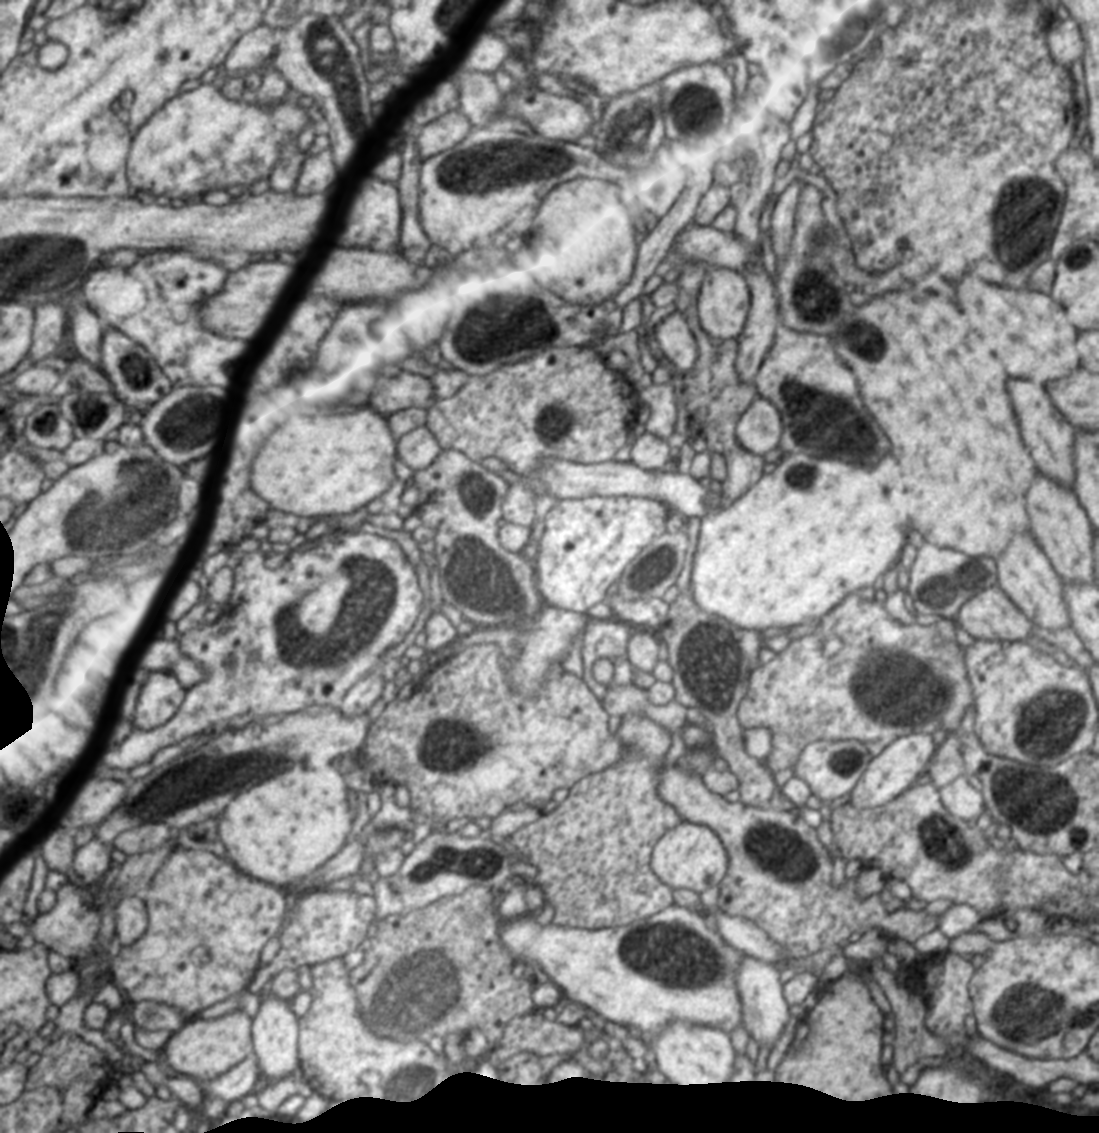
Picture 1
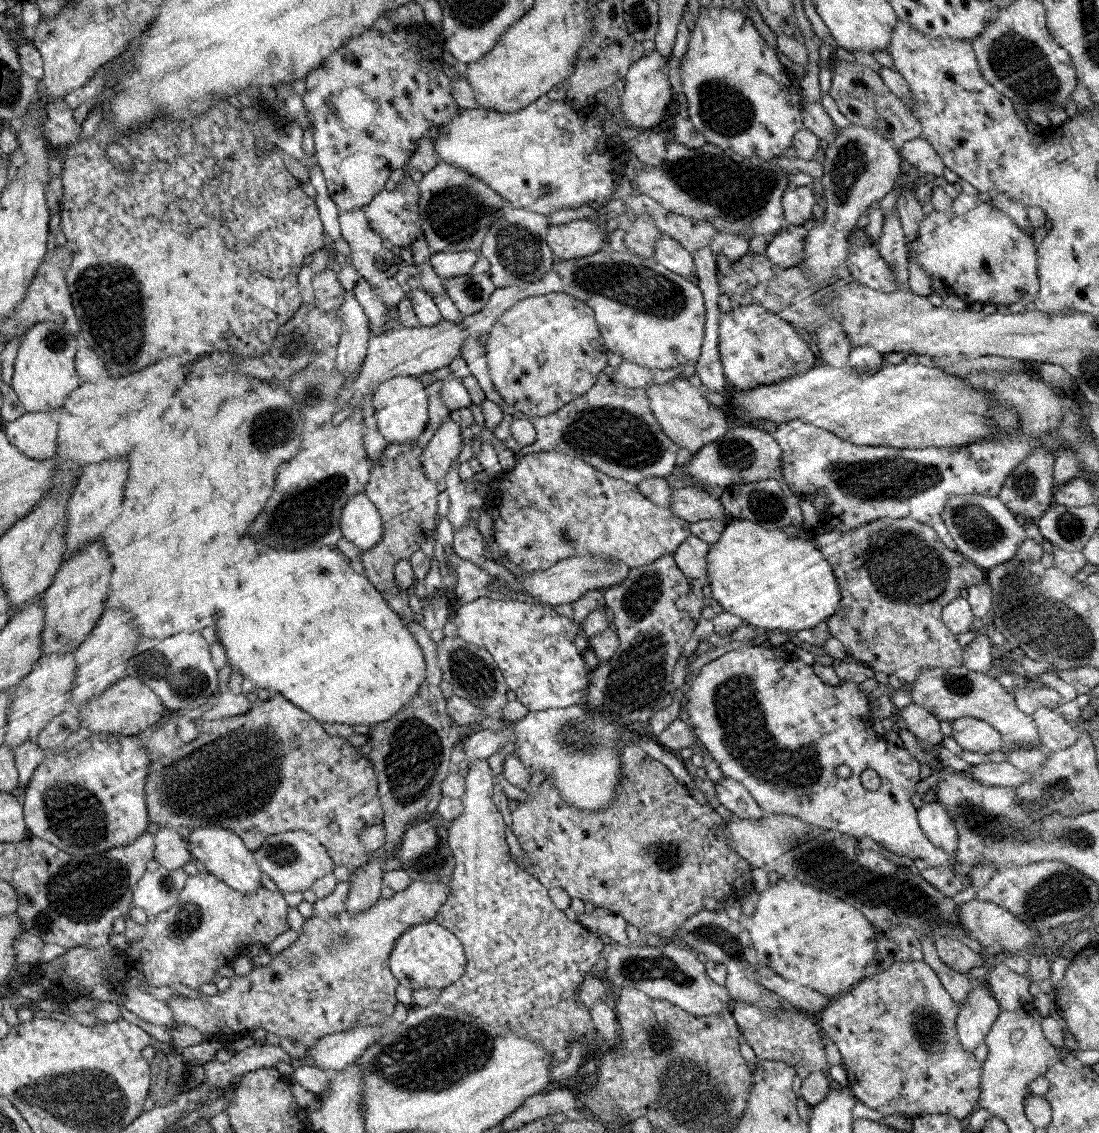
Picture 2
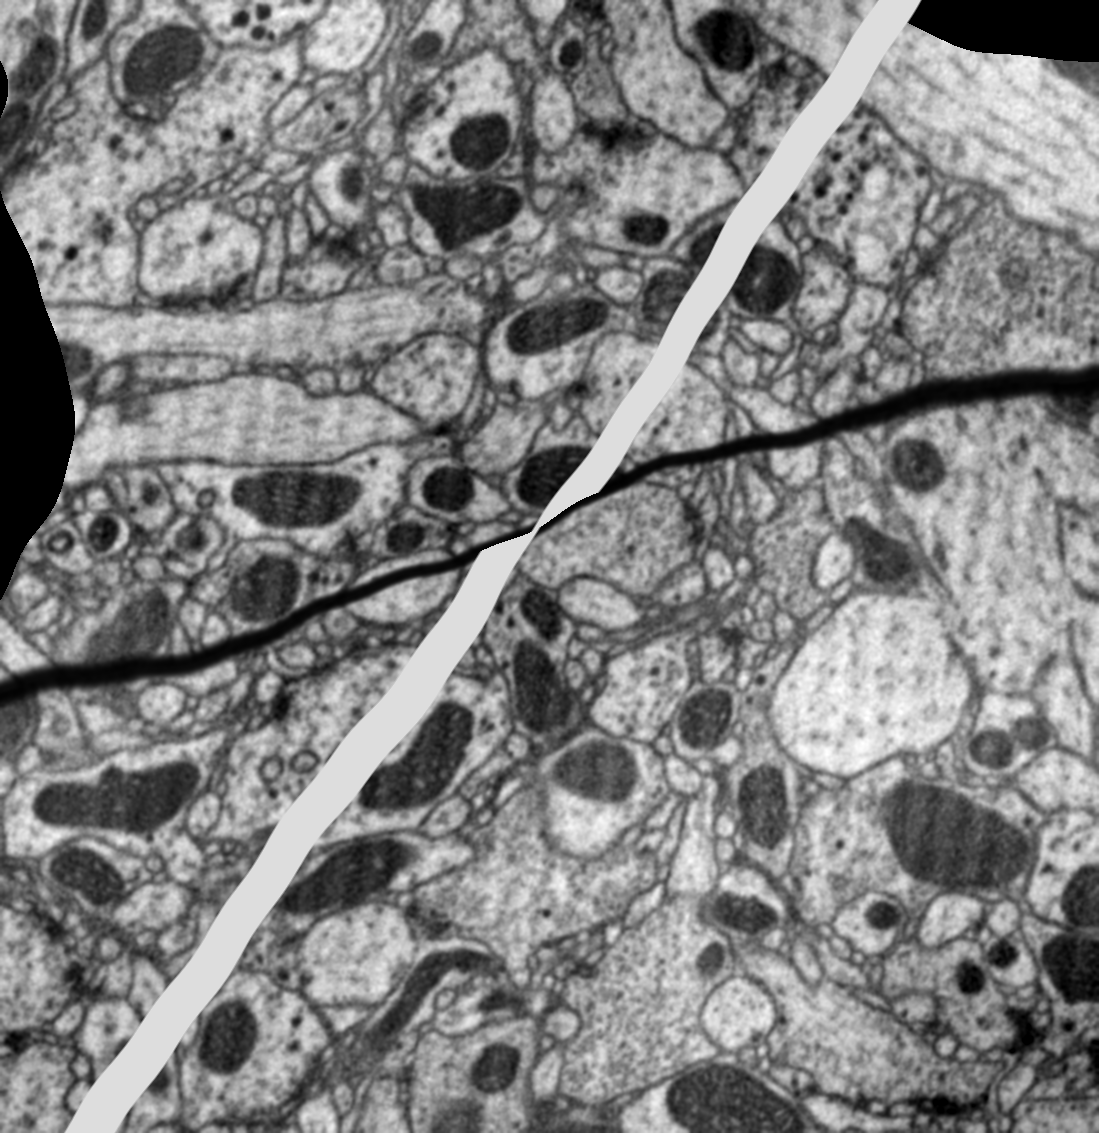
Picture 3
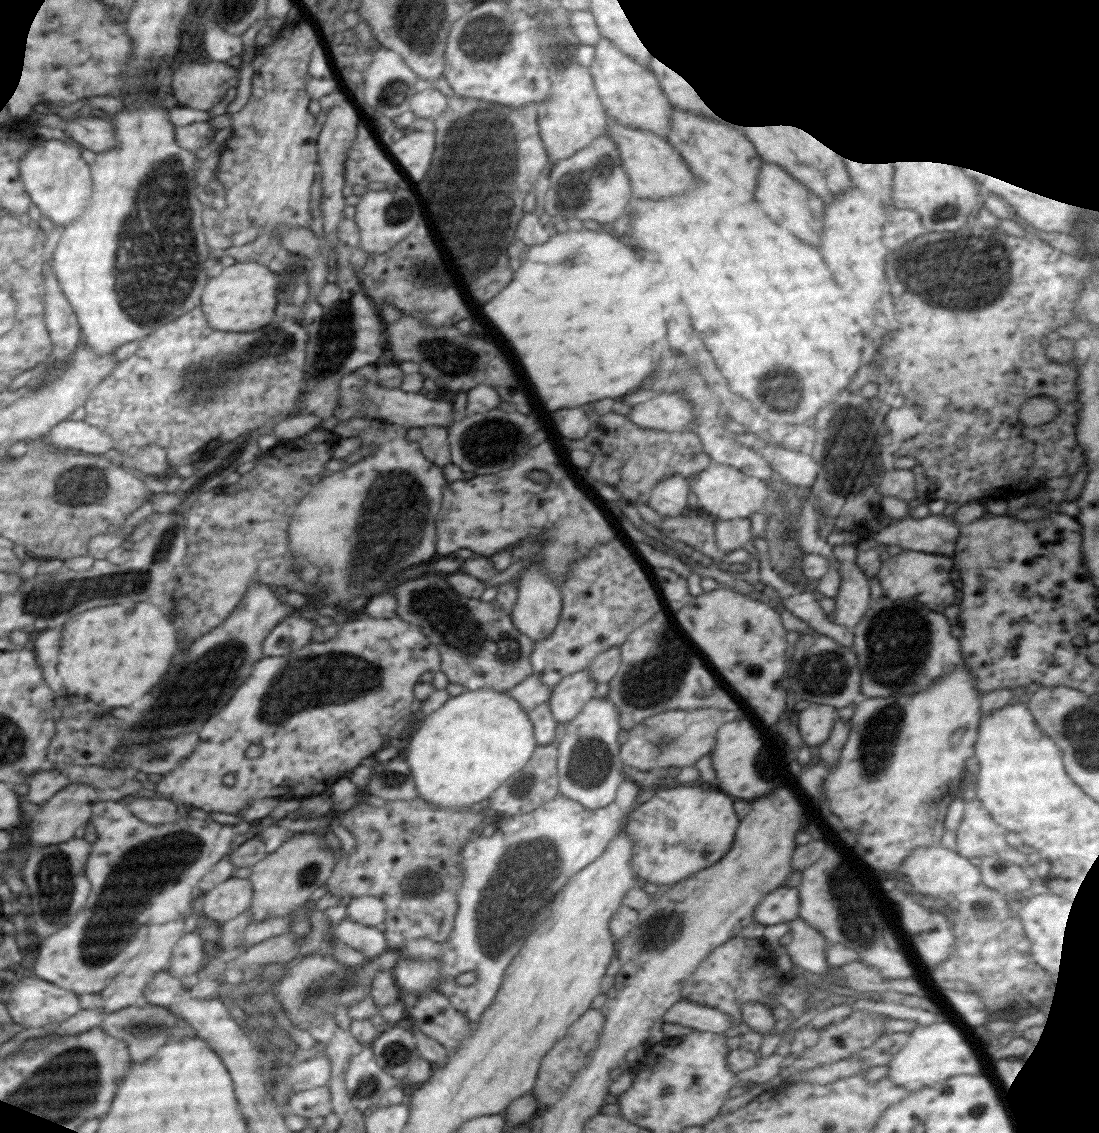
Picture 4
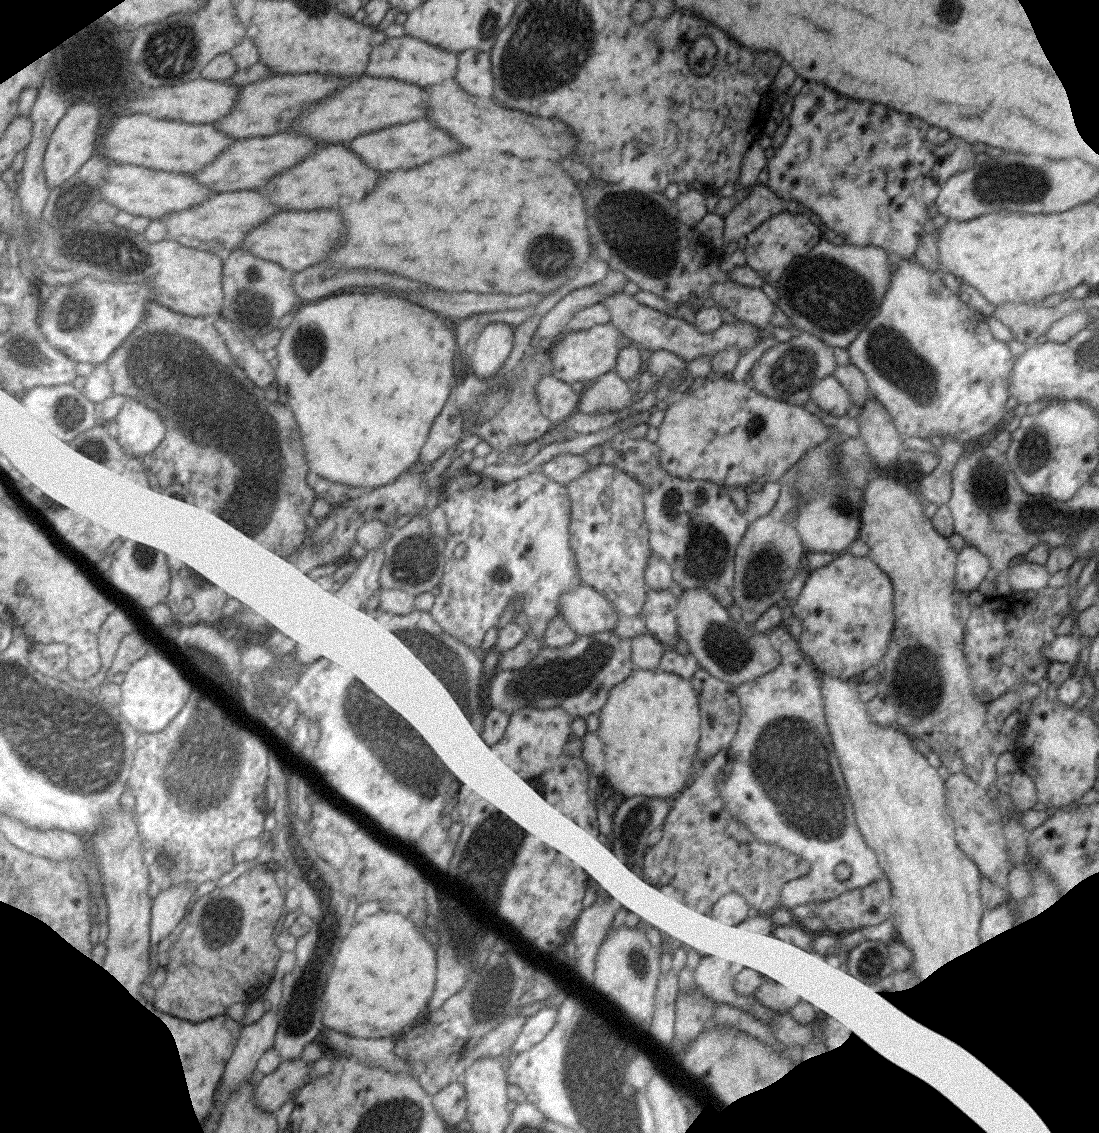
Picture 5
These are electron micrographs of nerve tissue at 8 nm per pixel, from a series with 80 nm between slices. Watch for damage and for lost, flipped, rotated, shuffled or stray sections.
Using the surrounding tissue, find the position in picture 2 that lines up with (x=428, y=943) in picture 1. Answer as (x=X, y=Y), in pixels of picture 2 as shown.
(x=683, y=1049)

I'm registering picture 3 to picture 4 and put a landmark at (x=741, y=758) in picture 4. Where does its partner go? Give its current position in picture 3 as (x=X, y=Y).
(x=520, y=362)

